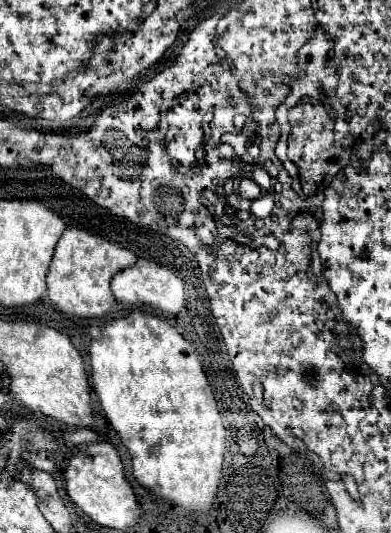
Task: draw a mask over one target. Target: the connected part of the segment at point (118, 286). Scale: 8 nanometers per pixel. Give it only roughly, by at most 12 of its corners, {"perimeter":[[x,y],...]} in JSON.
{"perimeter":[[139,257],[111,279],[115,299],[177,315],[185,281]]}

